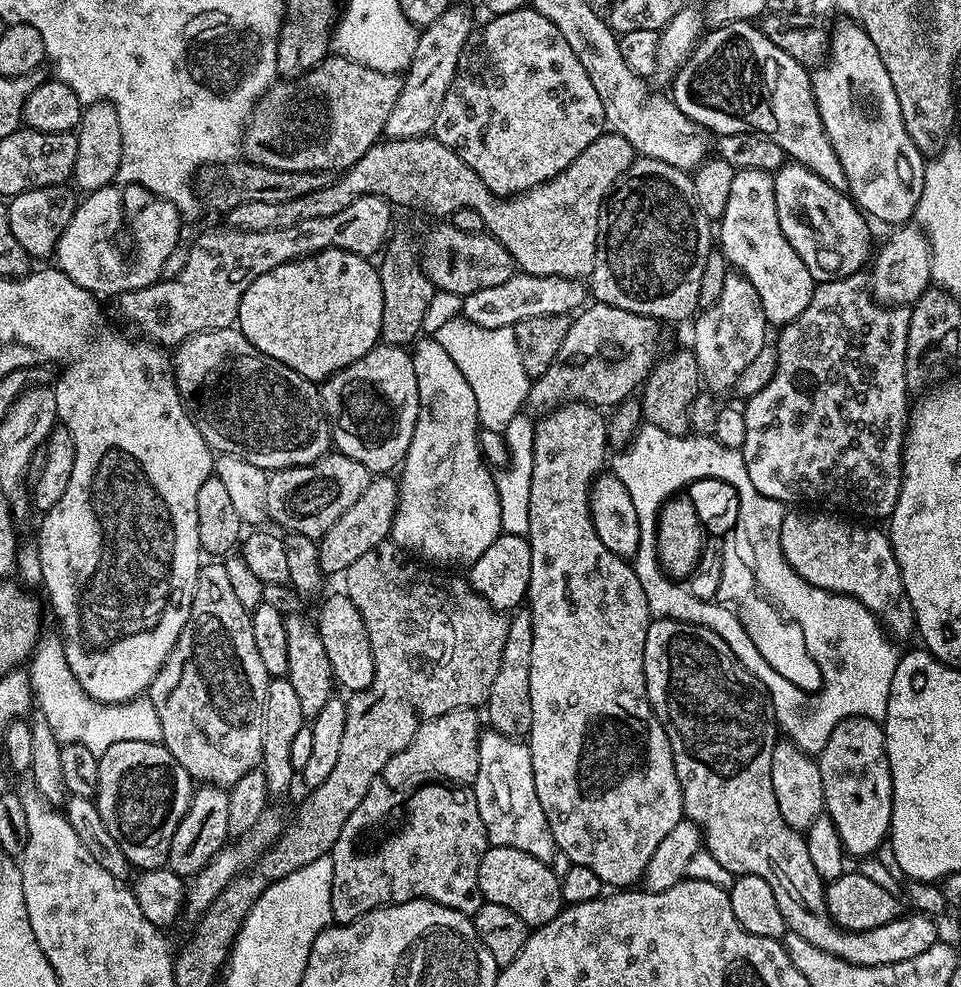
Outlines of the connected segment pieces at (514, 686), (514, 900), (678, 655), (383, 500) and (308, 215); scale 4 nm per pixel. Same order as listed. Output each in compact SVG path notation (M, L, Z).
M527 610L511 613L506 632L506 646L502 646L502 663L498 666L498 675L494 677L494 686L486 701L491 731L501 732L517 738L527 737L532 715L530 714L530 650L534 650L534 622Z
M489 846L478 866L480 893L487 903L514 910L514 914L530 926L545 924L555 918L562 907L560 876L552 873L552 867L551 863L544 863L523 850L510 846Z
M653 619L646 630L644 677L648 701L652 704L652 713L666 730L670 750L674 754L674 770L682 786L685 817L700 825L707 852L735 877L758 874L758 878L770 882L778 910L782 910L782 918L786 918L789 929L798 934L798 938L806 938L806 942L818 946L818 950L826 950L828 954L858 966L886 966L926 954L930 946L938 943L937 921L931 916L902 914L894 922L886 922L886 926L861 932L845 932L830 918L824 897L826 882L810 862L805 837L789 826L782 818L782 810L778 810L774 786L770 782L770 762L778 739L778 720L763 679L755 671L747 672L744 662L732 653L721 636L700 624Z
M376 474L362 490L358 497L358 502L326 530L326 534L321 536L318 541L318 562L320 563L321 573L336 572L343 574L366 550L374 550L374 546L385 543L391 537L392 523L396 507L400 501L400 486L397 477L392 474Z
M605 130L601 132L570 166L566 166L552 180L539 184L511 198L497 198L493 192L446 146L429 134L420 137L402 138L401 140L381 139L358 162L353 164L343 174L337 175L330 186L322 190L314 190L312 194L302 194L302 198L294 198L294 202L246 202L243 206L234 206L234 210L226 213L226 220L233 228L241 228L247 232L261 232L262 230L282 230L294 228L303 220L314 218L330 218L330 214L338 214L354 198L359 196L381 196L393 206L401 204L404 208L424 207L426 211L433 212L436 218L448 218L454 210L469 208L478 210L482 214L482 222L488 235L502 242L512 256L517 269L531 276L565 276L571 280L591 277L596 257L596 243L600 229L600 214L605 211L606 201L610 193L620 183L620 177L628 171L633 160L637 159L637 152L632 149L630 142L616 132Z

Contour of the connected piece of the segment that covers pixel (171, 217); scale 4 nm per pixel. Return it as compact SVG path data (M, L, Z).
M140 184L99 188L83 199L76 205L70 226L66 226L62 238L58 238L55 267L100 298L116 298L122 292L155 284L170 250L181 243L180 211L169 200L146 194Z

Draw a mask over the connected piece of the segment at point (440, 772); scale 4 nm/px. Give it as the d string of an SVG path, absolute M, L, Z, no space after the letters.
M459 708L420 724L406 750L398 750L398 754L386 762L382 773L386 786L404 792L429 782L448 781L457 786L471 785L478 774L478 746L482 731L476 714L471 708Z

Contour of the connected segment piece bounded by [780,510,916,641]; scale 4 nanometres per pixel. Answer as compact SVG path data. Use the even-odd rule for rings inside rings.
M800 510L785 511L782 518L782 526L780 527L780 545L782 546L782 554L786 558L786 562L799 574L803 580L812 584L815 588L821 588L827 592L834 592L837 596L853 596L858 602L862 602L862 606L866 606L866 610L870 610L880 621L885 633L889 637L895 638L897 641L904 640L908 635L916 632L916 615L910 606L908 596L904 593L904 583L902 582L902 574L898 562L894 558L894 550L891 542L888 541L887 535L883 531L880 532L876 528L863 528L860 524L851 524L848 520L839 520L836 516L827 516L824 510L808 510L812 512L796 512Z

